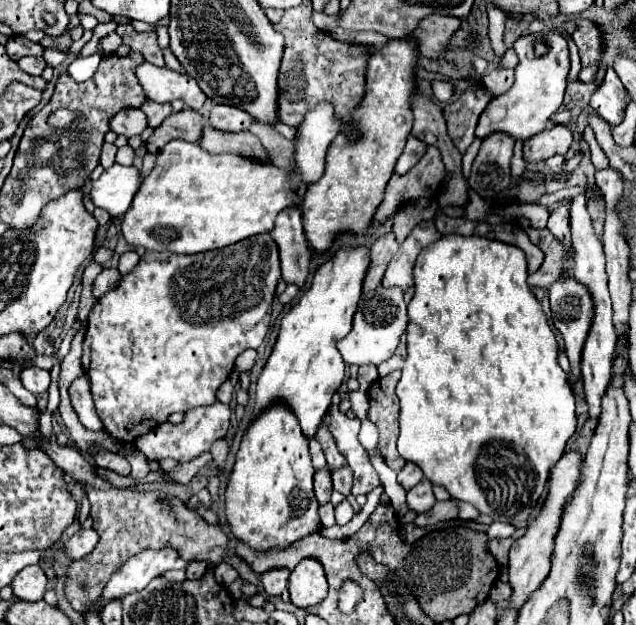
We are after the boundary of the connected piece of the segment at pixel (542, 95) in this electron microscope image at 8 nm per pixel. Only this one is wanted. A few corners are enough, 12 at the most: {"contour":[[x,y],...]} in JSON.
{"contour":[[555,32],[513,44],[513,86],[483,110],[477,138],[527,140],[563,104],[569,46]]}

